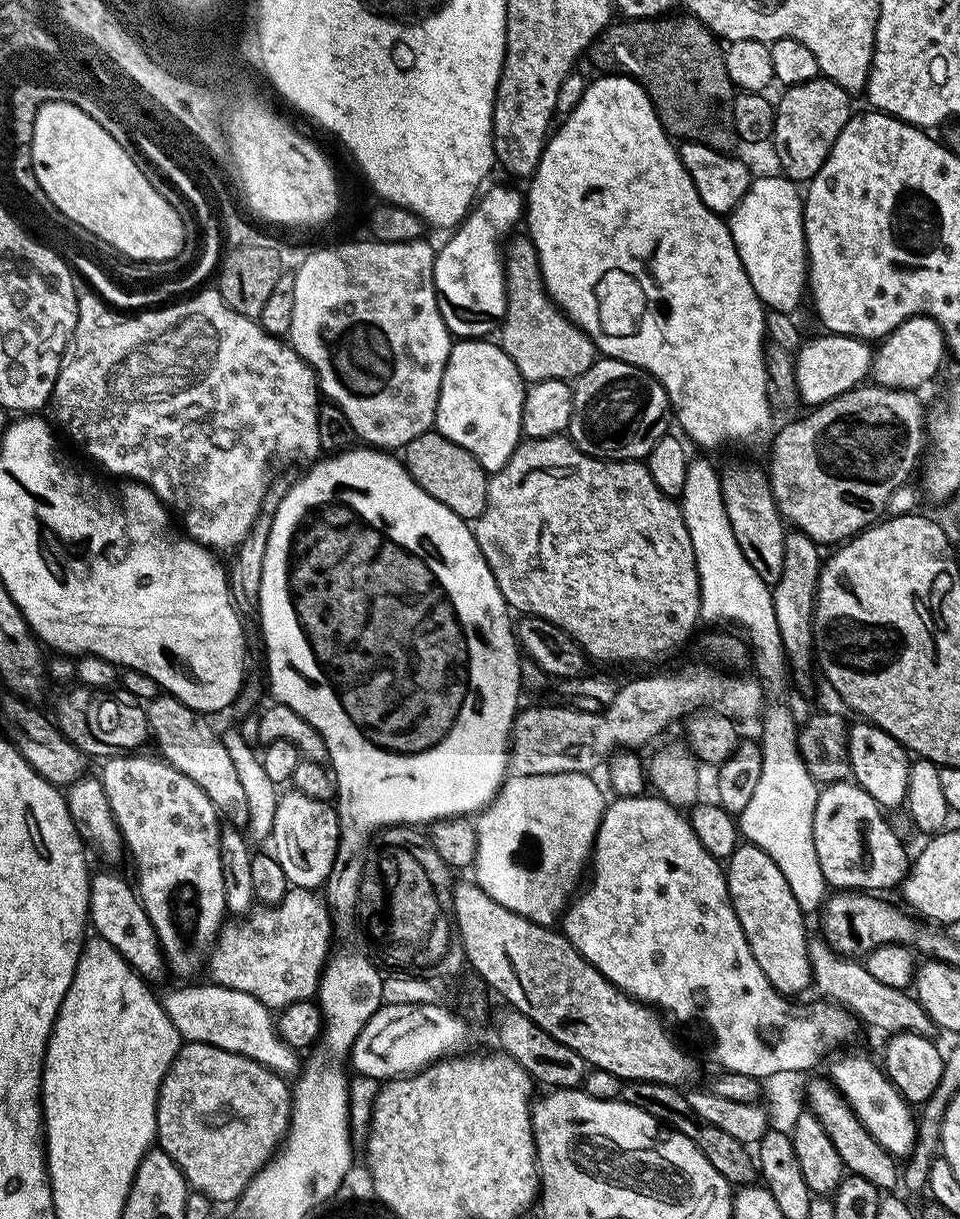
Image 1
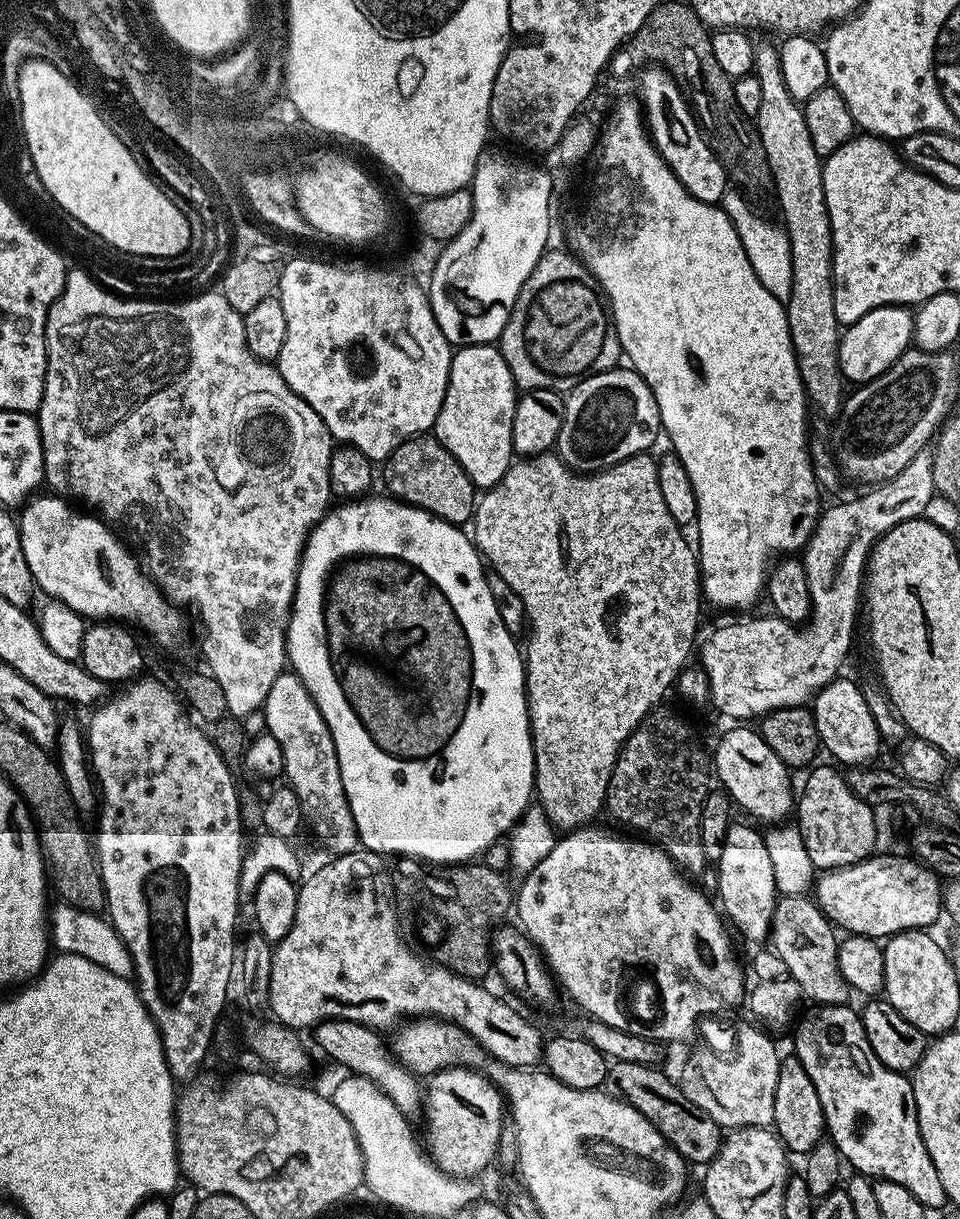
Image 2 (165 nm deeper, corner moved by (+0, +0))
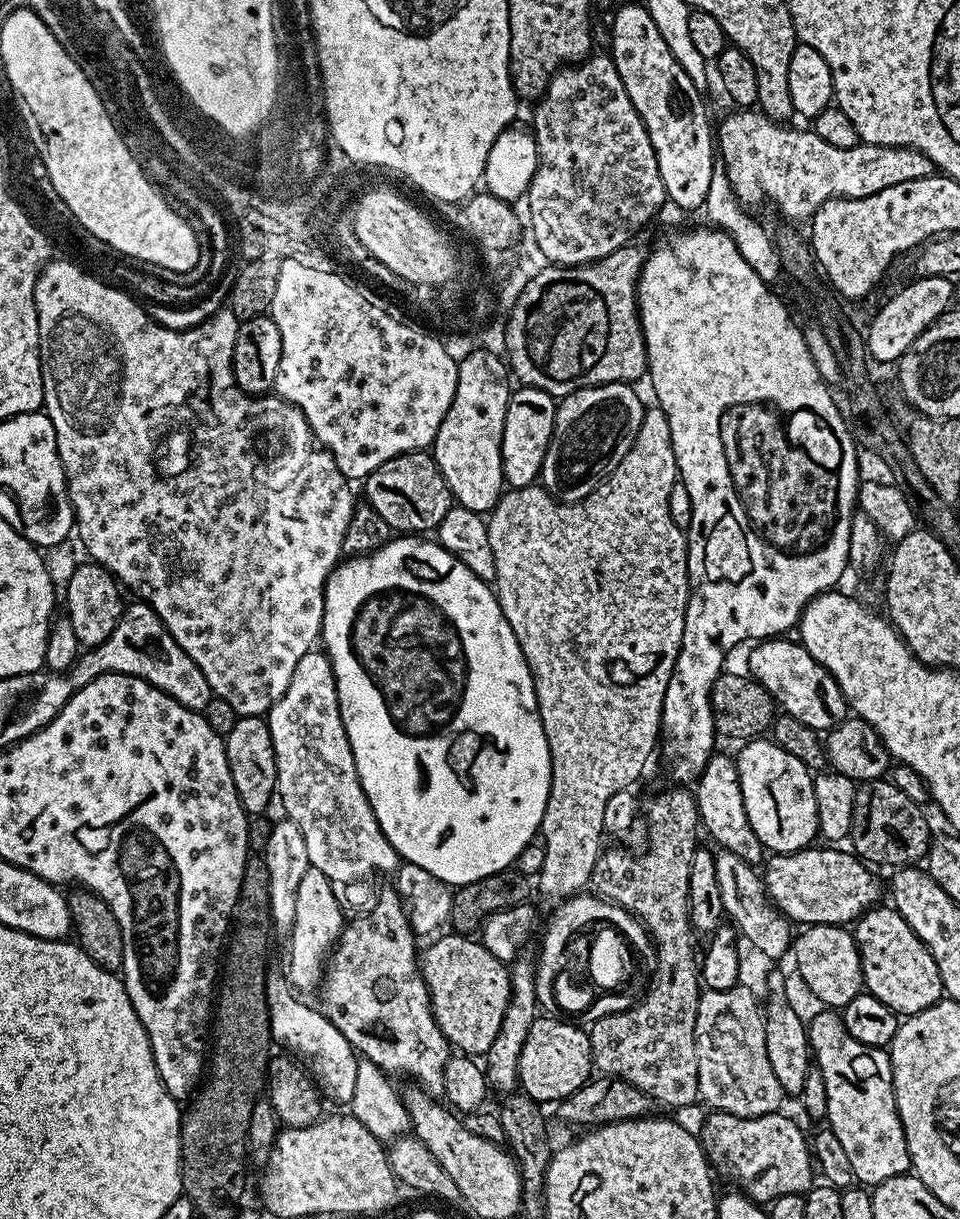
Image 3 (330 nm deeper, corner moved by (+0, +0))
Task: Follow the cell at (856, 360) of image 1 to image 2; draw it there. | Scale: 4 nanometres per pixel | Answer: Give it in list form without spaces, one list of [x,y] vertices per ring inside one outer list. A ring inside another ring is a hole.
[[[891,304],[870,310],[858,322],[847,325],[840,337],[840,369],[845,381],[853,380],[853,385],[859,386],[881,376],[913,343],[913,321],[913,313],[907,307]]]

